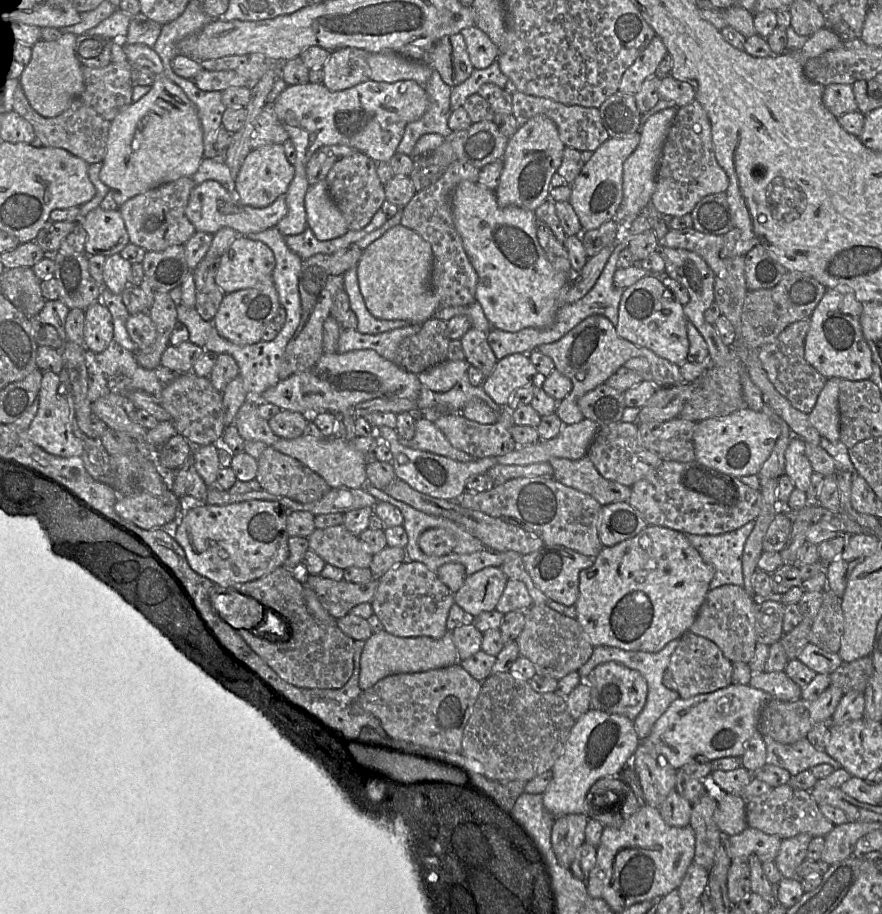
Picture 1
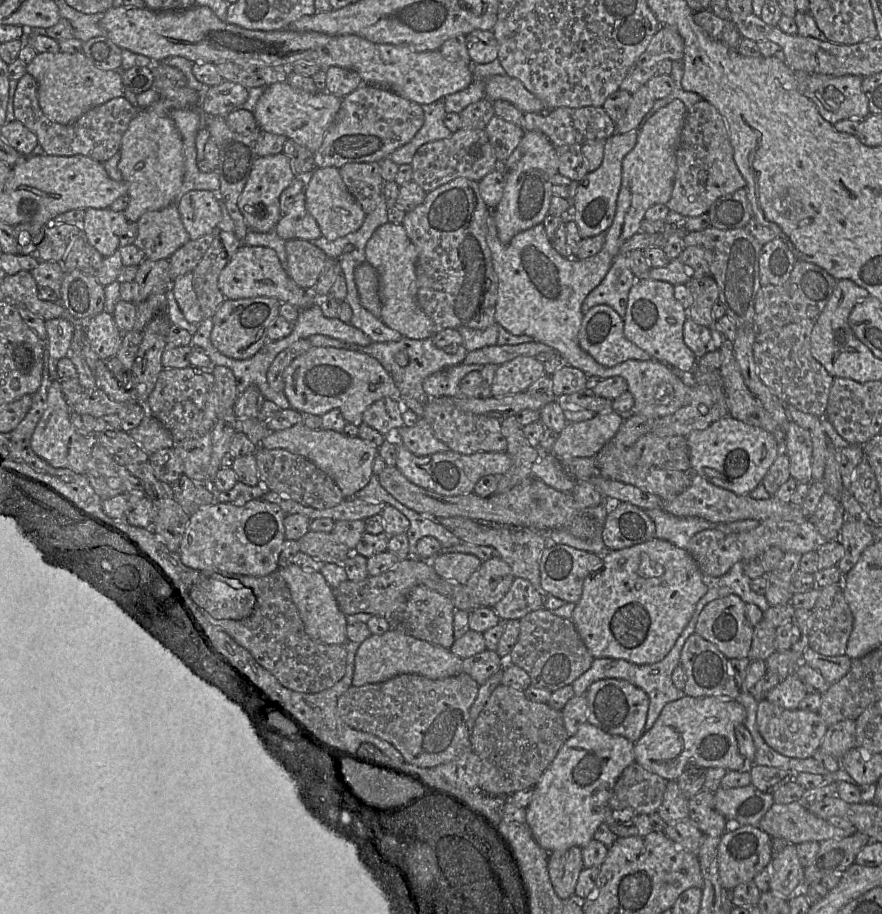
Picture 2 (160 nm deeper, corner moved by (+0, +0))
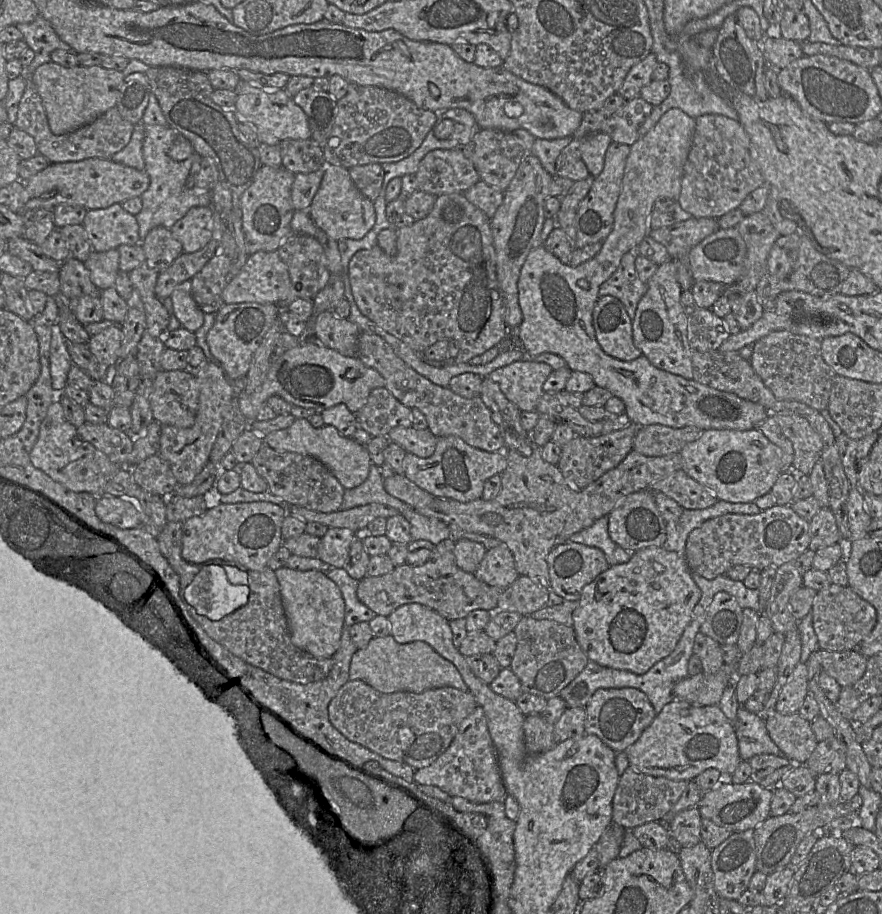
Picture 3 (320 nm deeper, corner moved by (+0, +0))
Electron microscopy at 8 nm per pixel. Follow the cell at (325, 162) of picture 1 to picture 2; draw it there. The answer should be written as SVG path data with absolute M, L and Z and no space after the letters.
M361 84L341 99L340 108L314 154L316 168L379 162L408 143L424 123L422 106L376 85Z

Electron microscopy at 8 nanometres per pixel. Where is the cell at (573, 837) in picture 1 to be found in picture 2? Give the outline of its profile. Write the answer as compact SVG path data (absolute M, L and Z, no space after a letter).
M581 847L549 853L548 872L554 891L560 898L575 896L577 880L583 868Z

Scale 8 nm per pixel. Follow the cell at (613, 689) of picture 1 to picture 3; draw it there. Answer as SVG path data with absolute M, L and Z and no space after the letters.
M631 687L598 689L585 709L585 733L596 735L616 753L625 752L657 715L647 695Z

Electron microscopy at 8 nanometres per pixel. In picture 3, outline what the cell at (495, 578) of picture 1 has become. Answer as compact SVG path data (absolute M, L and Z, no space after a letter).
M502 543L486 551L474 574L480 581L499 588L507 588L519 576L512 552Z

